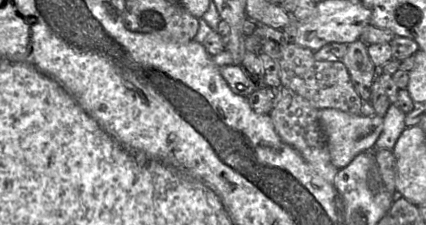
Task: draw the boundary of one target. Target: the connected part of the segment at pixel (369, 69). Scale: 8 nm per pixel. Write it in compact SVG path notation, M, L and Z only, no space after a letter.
M360 39L349 43L347 52L341 60L348 70L355 90L365 102L370 100L375 78L375 66L368 55L367 48L368 45Z

